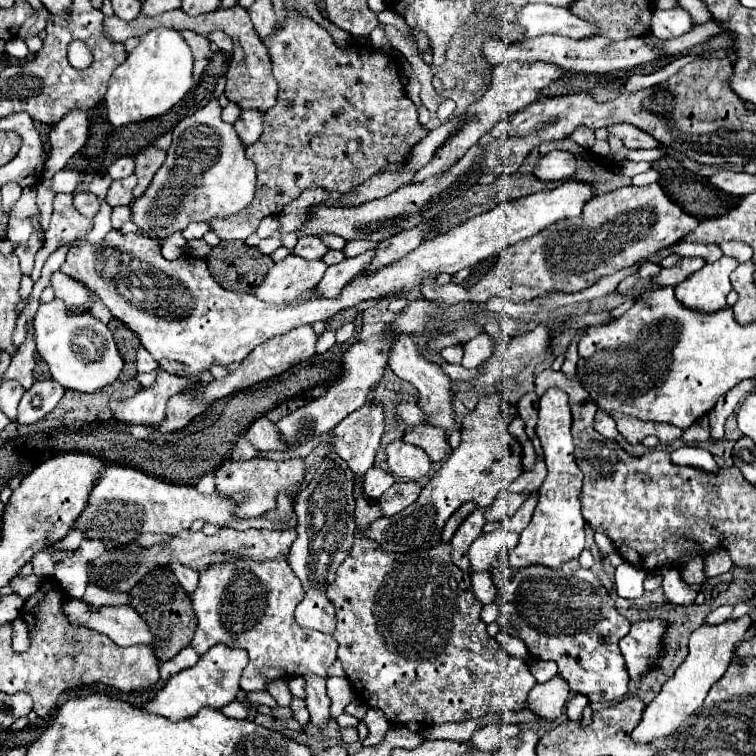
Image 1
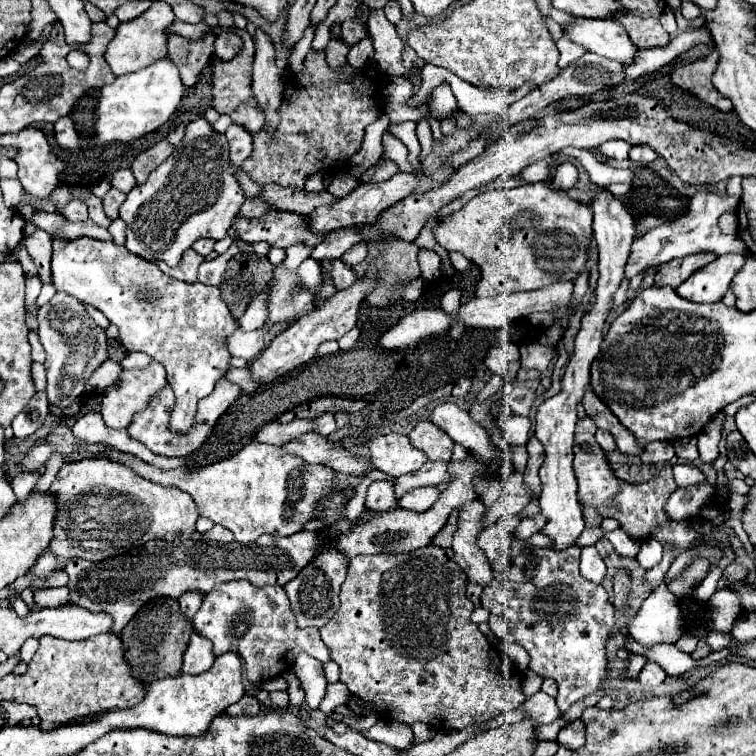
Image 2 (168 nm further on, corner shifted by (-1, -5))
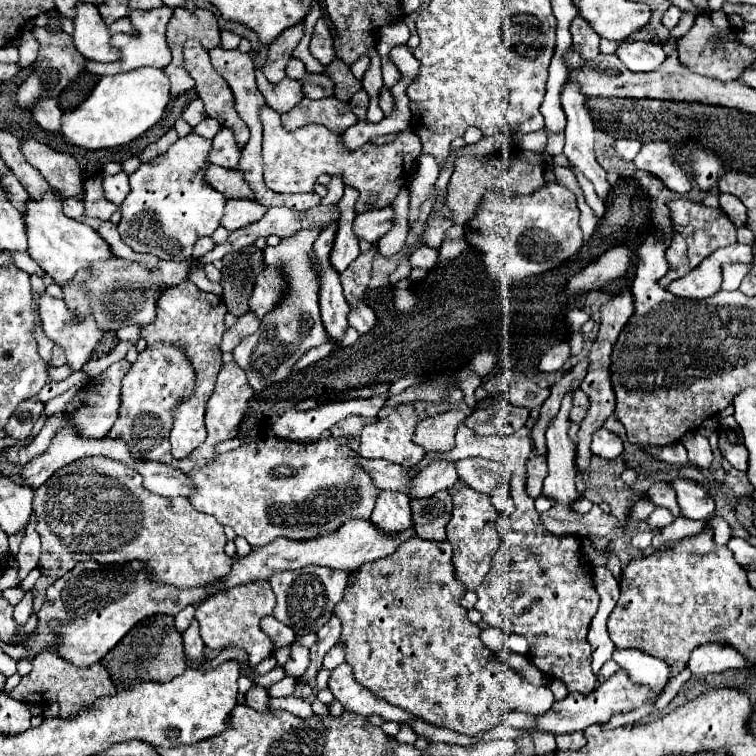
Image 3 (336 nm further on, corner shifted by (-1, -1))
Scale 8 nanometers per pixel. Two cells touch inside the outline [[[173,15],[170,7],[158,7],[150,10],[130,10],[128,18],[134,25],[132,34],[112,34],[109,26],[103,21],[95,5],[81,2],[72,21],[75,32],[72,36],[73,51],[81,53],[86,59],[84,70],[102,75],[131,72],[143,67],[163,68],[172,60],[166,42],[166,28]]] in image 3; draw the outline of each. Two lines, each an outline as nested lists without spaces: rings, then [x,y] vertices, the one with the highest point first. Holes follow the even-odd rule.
[[[81,2],[76,10],[76,17],[72,21],[75,32],[72,36],[73,51],[81,53],[86,60],[95,62],[112,62],[120,59],[120,51],[112,44],[112,31],[109,26],[103,21],[101,14],[95,5]]]
[[[167,6],[150,10],[130,10],[128,18],[130,23],[134,25],[135,32],[132,34],[112,34],[111,41],[114,47],[120,51],[120,59],[106,63],[86,60],[84,70],[102,76],[131,72],[134,69],[143,67],[166,67],[172,60],[171,52],[166,42],[166,28],[172,15],[172,9]]]

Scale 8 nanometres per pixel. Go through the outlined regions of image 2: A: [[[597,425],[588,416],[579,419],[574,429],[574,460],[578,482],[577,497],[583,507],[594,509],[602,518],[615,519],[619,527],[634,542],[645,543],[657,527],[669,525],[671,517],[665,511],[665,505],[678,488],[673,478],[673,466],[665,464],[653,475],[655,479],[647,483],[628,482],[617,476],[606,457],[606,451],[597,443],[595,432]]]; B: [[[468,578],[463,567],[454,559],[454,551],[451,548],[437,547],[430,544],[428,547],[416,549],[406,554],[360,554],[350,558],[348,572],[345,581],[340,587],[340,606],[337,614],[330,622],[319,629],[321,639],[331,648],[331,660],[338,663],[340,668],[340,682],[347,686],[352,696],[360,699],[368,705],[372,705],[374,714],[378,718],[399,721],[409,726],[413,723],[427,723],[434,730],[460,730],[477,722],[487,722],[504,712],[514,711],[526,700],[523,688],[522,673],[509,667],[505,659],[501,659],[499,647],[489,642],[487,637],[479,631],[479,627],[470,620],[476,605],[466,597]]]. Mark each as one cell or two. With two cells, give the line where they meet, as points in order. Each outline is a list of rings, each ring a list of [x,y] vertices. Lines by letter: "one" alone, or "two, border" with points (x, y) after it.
A: one
B: one

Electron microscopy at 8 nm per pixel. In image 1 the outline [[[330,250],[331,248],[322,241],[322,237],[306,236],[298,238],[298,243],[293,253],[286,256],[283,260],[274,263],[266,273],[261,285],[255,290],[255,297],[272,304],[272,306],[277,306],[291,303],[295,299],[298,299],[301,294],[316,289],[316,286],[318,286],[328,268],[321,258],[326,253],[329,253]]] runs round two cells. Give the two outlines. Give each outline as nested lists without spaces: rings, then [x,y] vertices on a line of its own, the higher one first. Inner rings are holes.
[[[306,236],[298,238],[298,243],[293,253],[306,260],[314,261],[320,260],[330,250],[331,248],[322,241],[322,237]]]
[[[291,253],[283,260],[273,264],[270,270],[266,273],[261,285],[255,290],[255,297],[262,301],[272,304],[272,306],[283,305],[293,302],[298,299],[301,294],[316,289],[322,276],[326,272],[328,266],[322,259],[320,260],[306,260],[297,254]]]

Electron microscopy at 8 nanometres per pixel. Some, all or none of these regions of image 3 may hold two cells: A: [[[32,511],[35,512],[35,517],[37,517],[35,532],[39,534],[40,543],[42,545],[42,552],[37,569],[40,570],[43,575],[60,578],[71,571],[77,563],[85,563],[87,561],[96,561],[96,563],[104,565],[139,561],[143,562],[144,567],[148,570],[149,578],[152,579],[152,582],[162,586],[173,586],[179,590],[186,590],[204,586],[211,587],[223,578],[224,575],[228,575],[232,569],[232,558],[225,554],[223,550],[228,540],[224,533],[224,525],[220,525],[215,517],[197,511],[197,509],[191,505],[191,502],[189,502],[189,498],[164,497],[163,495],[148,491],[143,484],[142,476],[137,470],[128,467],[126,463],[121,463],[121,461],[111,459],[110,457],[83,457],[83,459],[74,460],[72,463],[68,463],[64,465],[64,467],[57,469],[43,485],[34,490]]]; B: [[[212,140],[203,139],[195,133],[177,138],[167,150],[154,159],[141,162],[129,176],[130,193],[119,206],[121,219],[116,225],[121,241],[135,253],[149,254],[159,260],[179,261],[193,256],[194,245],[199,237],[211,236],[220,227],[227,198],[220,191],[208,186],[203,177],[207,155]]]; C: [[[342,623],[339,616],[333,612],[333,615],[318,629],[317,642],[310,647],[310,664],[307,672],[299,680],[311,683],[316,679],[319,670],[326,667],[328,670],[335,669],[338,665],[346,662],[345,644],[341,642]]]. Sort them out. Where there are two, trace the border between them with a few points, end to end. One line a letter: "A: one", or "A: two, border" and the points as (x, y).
A: one
B: one
C: two, border (341, 642), (336, 643), (324, 655), (322, 665)

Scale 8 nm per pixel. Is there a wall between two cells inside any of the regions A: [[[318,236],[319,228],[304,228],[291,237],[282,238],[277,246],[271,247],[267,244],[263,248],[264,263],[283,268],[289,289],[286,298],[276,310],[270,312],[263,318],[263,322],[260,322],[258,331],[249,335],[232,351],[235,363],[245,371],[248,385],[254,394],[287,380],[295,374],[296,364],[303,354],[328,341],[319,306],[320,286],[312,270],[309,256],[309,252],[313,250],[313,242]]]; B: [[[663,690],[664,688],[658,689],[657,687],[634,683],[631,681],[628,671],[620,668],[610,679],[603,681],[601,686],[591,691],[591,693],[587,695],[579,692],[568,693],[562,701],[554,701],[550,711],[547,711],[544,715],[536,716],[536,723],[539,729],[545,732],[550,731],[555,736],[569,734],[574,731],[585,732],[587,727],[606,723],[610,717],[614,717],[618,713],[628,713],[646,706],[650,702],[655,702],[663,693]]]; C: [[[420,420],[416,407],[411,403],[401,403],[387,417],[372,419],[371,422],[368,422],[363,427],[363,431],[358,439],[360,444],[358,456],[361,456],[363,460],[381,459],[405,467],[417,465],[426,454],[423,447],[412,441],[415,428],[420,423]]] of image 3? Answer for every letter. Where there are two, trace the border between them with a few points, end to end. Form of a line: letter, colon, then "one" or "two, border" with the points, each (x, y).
A: one
B: one
C: one

